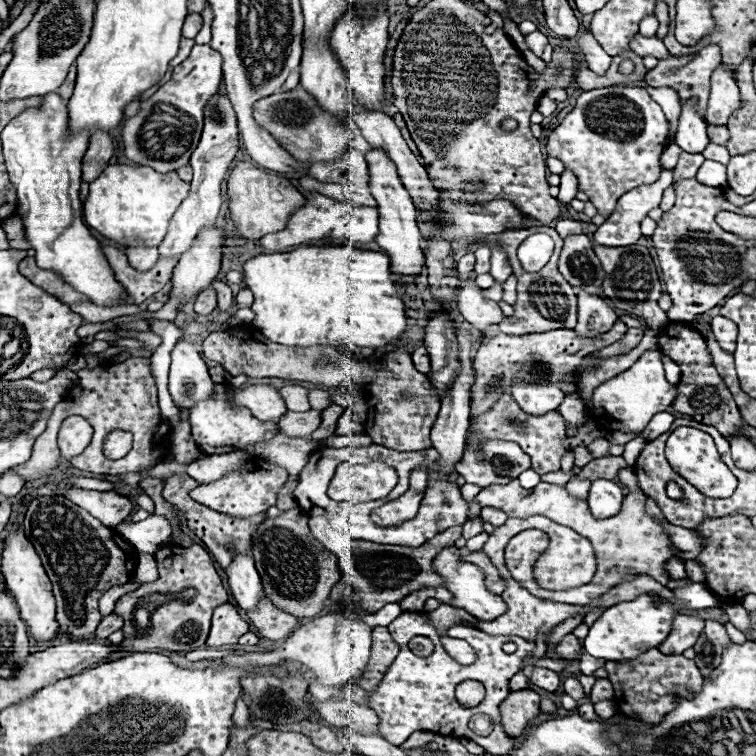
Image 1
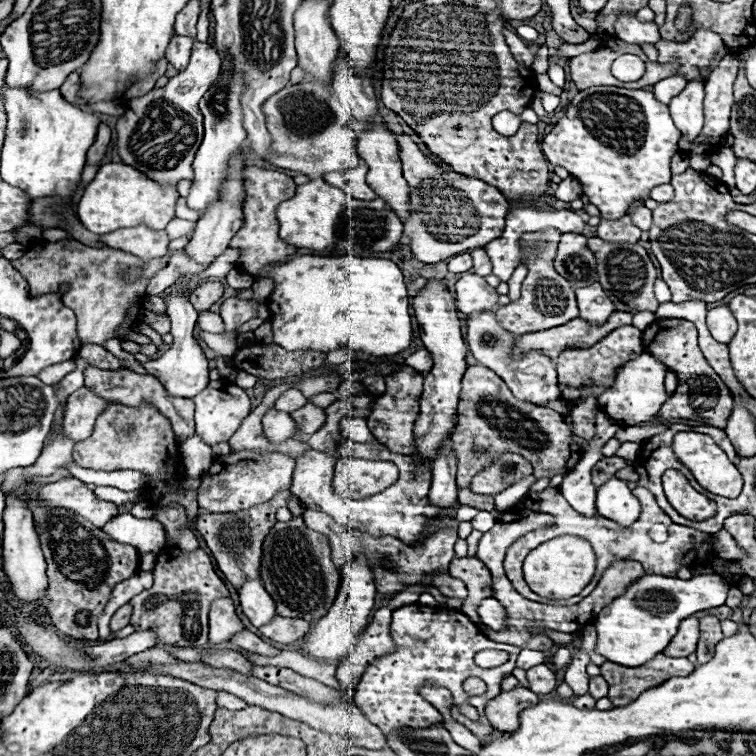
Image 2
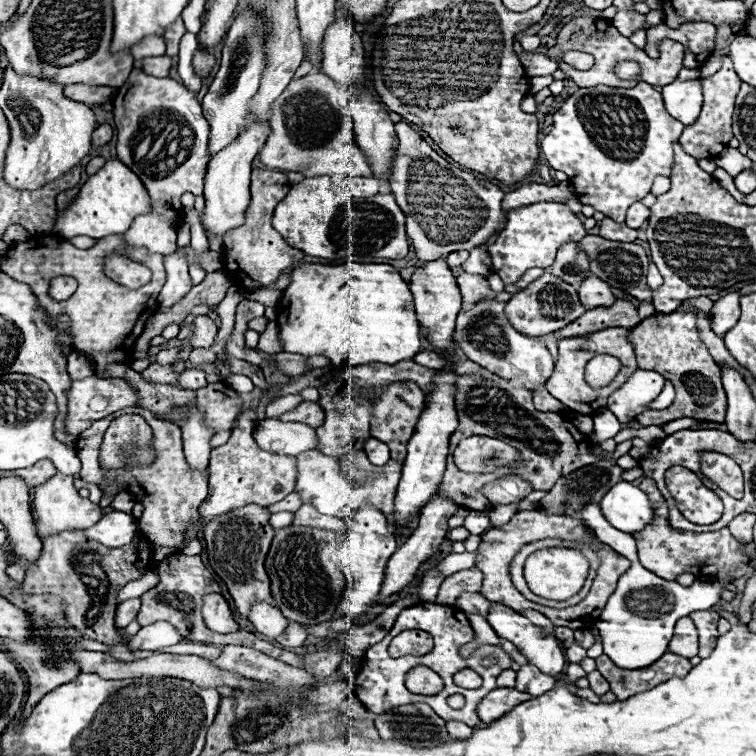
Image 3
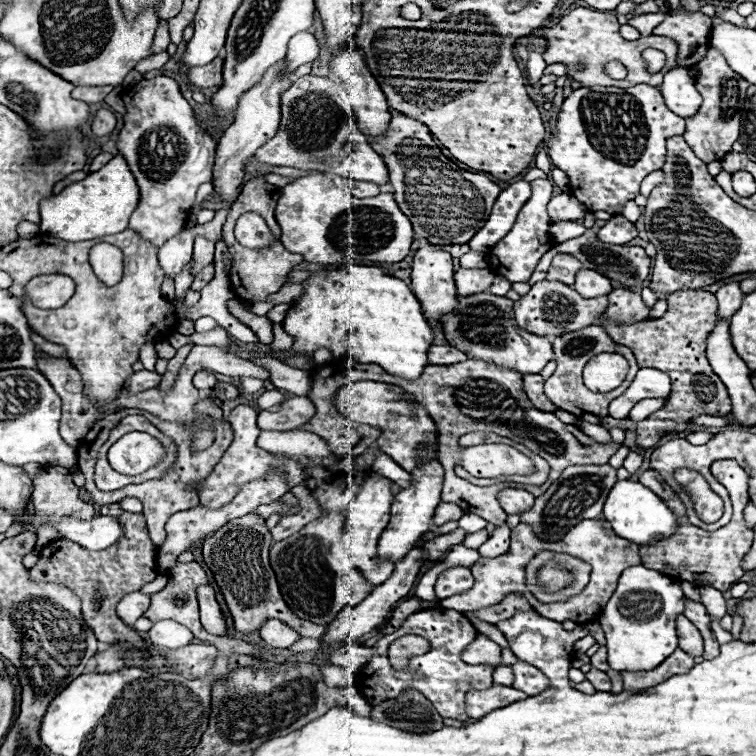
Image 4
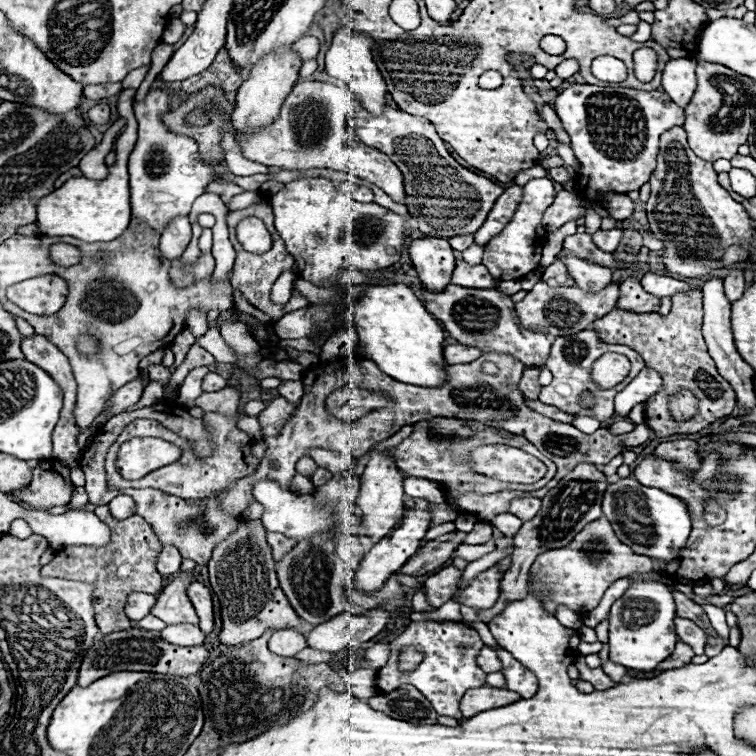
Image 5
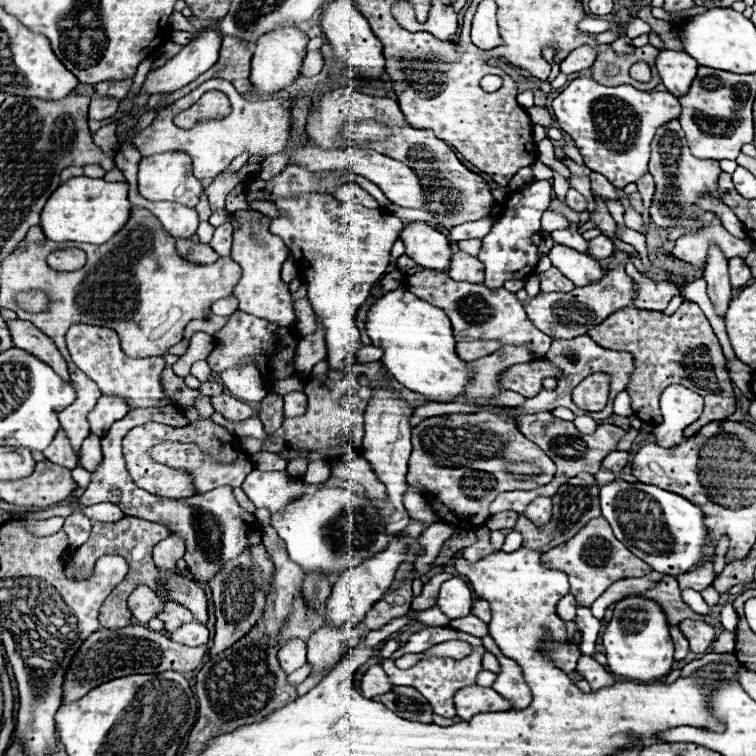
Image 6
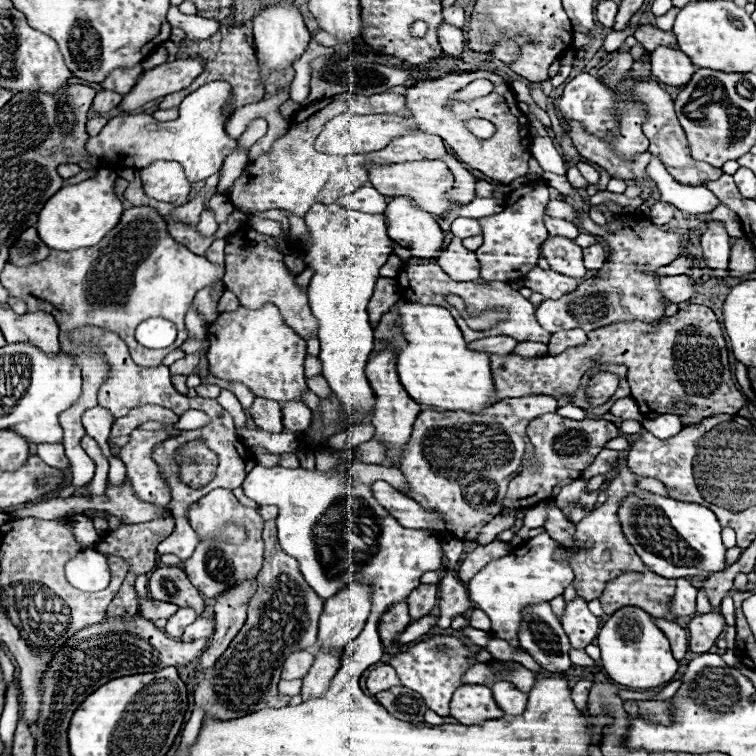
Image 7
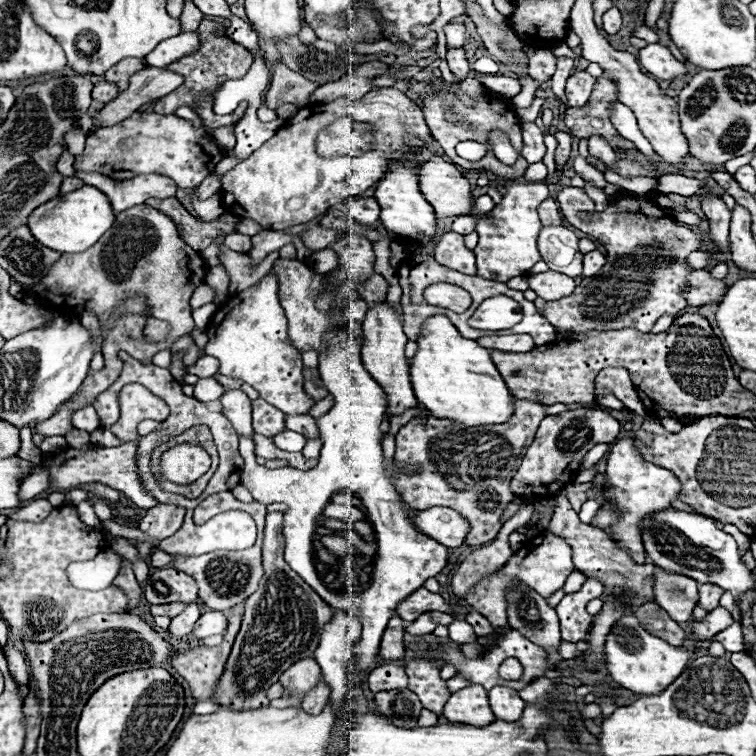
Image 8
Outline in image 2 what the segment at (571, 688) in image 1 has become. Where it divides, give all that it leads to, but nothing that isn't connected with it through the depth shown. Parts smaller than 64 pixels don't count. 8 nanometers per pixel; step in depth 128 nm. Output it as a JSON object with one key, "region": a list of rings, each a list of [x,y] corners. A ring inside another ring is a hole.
{"region":[[[576,652],[574,658],[572,658],[572,662],[566,668],[564,682],[572,688],[572,692],[576,696],[582,696],[582,694],[588,692],[588,674],[586,674],[586,668],[589,661],[589,656],[582,654],[582,652]]]}

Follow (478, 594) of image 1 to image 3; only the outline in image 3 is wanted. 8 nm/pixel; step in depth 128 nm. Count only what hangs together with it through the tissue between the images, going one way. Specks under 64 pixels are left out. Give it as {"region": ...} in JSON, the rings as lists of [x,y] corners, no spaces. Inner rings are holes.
{"region":[[[498,602],[490,604],[486,620],[502,640],[510,640],[512,644],[516,644],[522,654],[542,672],[556,676],[564,670],[566,656],[564,650],[558,646],[554,634],[542,636],[540,628],[534,626],[528,618]]]}

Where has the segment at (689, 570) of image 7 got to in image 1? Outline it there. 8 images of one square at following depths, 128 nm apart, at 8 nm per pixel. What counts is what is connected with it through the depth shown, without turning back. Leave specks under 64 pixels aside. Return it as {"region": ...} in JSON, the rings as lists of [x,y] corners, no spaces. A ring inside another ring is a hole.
{"region":[[[602,478],[592,482],[586,498],[592,516],[596,516],[598,520],[610,518],[616,512],[620,512],[622,500],[624,500],[622,488],[614,480],[602,480]]]}

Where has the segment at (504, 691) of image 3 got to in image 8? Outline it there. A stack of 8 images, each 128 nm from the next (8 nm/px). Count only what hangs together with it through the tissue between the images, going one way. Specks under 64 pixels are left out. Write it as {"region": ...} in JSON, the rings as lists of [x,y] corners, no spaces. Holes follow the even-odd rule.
{"region":[[[472,684],[454,692],[444,706],[444,716],[450,722],[462,722],[470,726],[486,726],[496,720],[488,704],[488,692],[480,684]]]}

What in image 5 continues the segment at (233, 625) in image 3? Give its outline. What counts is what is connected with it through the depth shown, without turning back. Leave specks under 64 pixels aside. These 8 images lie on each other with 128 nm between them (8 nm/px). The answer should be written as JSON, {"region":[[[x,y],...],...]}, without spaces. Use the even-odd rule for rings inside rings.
{"region":[[[192,582],[188,588],[188,596],[200,616],[200,630],[204,634],[210,634],[214,630],[214,608],[212,608],[210,588],[200,582]]]}

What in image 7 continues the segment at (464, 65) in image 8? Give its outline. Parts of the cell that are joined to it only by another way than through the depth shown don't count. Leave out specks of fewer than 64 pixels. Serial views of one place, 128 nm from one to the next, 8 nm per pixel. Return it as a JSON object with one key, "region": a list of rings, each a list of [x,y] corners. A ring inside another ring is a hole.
{"region":[[[442,22],[438,26],[438,40],[444,50],[444,54],[450,56],[460,56],[464,50],[464,32],[448,22]]]}

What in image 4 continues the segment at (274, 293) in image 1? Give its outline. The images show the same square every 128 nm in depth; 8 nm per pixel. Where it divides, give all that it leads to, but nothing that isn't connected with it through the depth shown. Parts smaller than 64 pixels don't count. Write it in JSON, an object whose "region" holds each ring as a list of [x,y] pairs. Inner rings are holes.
{"region":[[[349,264],[339,269],[312,272],[312,276],[302,284],[304,294],[292,304],[282,322],[282,328],[294,338],[294,354],[310,356],[320,348],[328,348],[332,352],[332,358],[352,358],[354,362],[362,364],[378,364],[392,376],[408,380],[416,380],[422,374],[424,366],[428,366],[426,354],[432,346],[434,334],[420,310],[420,302],[410,292],[404,280],[386,274],[382,268],[376,266]],[[302,300],[304,308],[298,308]]]}

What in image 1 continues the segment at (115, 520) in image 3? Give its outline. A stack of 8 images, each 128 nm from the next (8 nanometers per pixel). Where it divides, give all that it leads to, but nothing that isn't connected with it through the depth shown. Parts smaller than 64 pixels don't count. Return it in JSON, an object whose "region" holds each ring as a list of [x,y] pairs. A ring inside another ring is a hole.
{"region":[[[148,516],[142,522],[122,522],[118,528],[120,536],[130,542],[138,552],[156,552],[160,544],[166,544],[170,534],[172,534],[172,526],[164,516]]]}

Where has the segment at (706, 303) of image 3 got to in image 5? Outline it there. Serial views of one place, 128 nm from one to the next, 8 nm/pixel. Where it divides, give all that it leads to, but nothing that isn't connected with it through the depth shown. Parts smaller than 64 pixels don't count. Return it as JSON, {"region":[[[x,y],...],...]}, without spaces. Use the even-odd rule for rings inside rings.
{"region":[[[690,290],[680,292],[672,296],[672,310],[668,316],[662,316],[658,312],[652,314],[634,314],[628,310],[614,308],[608,316],[596,320],[592,328],[598,332],[602,342],[608,344],[624,344],[636,350],[648,368],[654,368],[662,380],[664,390],[660,390],[656,396],[652,396],[646,404],[646,424],[652,428],[654,438],[672,436],[672,434],[696,434],[710,422],[728,416],[734,406],[734,390],[730,384],[716,372],[714,360],[710,358],[704,338],[702,338],[702,292]],[[688,390],[698,398],[698,410],[696,414],[686,422],[676,422],[668,408],[668,396]]]}

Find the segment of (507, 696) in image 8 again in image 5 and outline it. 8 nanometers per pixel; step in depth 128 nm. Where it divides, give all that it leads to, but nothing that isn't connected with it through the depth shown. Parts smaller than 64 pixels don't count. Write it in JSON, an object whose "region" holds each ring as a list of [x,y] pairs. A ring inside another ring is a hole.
{"region":[[[496,650],[498,658],[502,660],[502,672],[506,676],[506,688],[512,692],[518,692],[522,698],[532,698],[538,690],[538,680],[528,668],[524,668],[510,652],[506,650]]]}

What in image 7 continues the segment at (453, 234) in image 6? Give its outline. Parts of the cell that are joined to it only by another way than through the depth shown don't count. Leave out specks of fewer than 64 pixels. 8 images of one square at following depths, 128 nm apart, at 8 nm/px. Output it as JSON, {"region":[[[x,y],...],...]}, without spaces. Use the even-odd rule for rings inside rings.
{"region":[[[456,218],[452,222],[452,230],[454,236],[460,236],[462,240],[468,236],[480,236],[482,228],[480,228],[480,220],[478,218]]]}

